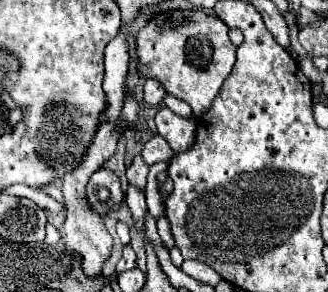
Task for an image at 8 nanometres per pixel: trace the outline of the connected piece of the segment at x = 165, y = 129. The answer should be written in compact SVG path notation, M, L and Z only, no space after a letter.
M161 108L155 116L157 132L173 148L173 152L185 152L195 144L195 120L181 118L169 108Z

